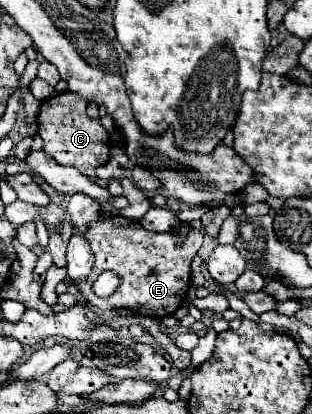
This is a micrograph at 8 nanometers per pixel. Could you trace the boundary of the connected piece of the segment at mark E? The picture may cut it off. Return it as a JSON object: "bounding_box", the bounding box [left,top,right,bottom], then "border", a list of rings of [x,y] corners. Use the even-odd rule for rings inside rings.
{"bounding_box":[68,194,202,318],"border":[[[74,194],[68,204],[68,214],[72,218],[74,230],[84,230],[88,226],[86,238],[94,252],[94,268],[88,274],[82,284],[76,284],[82,296],[88,304],[100,310],[116,310],[116,308],[128,308],[136,314],[152,316],[152,318],[164,318],[174,314],[188,296],[188,284],[190,284],[190,262],[196,256],[196,252],[202,246],[202,232],[192,230],[184,244],[176,244],[178,236],[172,232],[148,232],[138,222],[128,218],[104,218],[100,216],[100,206],[96,200],[92,200],[86,194]],[[102,272],[114,272],[120,278],[120,286],[116,288],[114,296],[98,298],[92,292],[92,284]]]}

